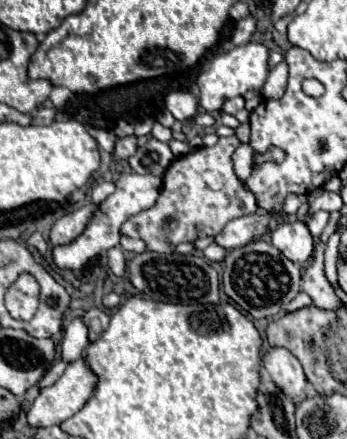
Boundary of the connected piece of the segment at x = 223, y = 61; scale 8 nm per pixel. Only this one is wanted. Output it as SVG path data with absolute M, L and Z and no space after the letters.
M260 43L238 45L238 47L234 47L226 53L220 53L214 59L210 59L208 65L200 71L200 75L196 77L198 103L204 111L216 113L216 111L222 109L226 99L244 95L248 89L260 91L266 77L268 77L268 49Z

